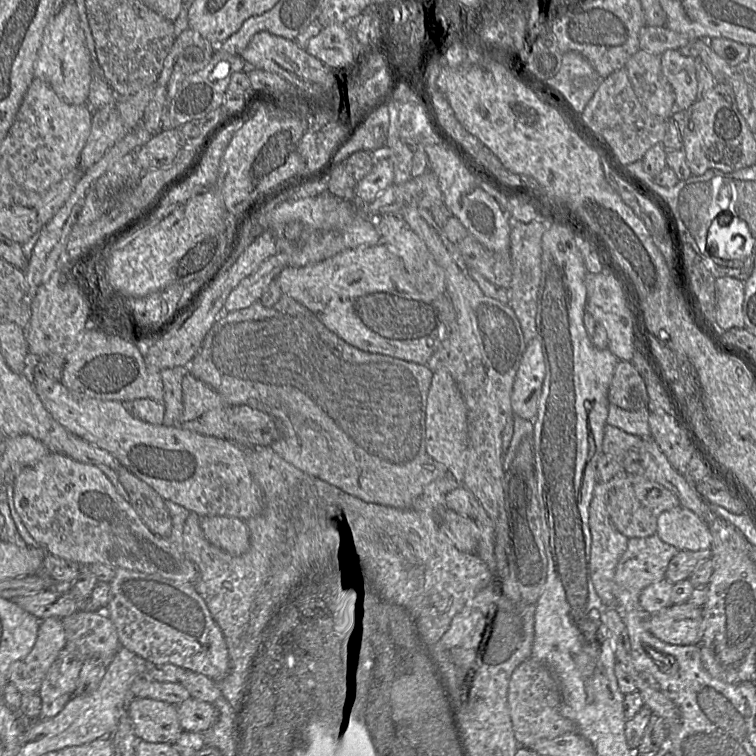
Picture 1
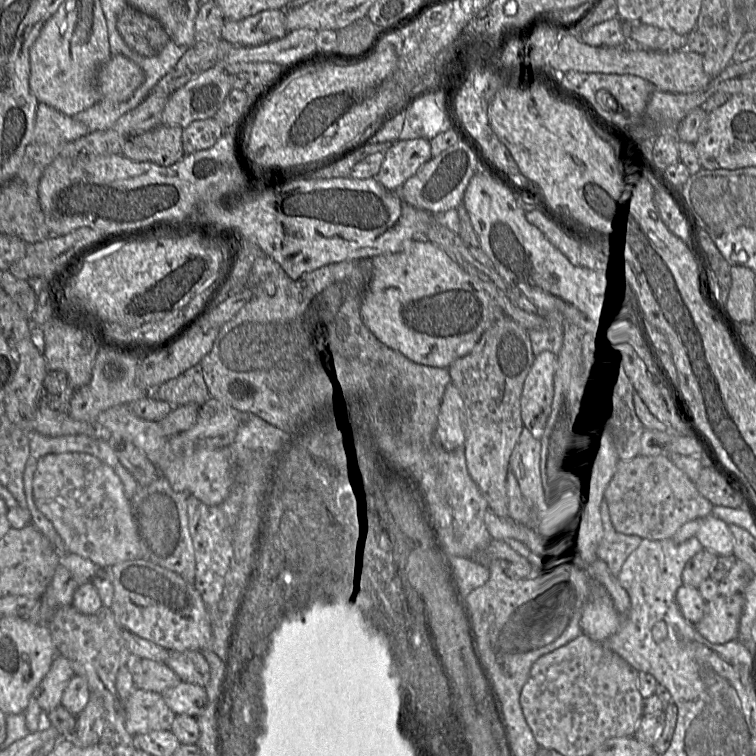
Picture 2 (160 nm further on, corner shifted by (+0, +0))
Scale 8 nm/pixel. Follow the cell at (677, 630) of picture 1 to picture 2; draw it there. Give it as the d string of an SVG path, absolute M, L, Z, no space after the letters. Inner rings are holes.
M742 593L718 595L706 602L704 615L694 624L695 629L712 644L725 644L735 640L743 607Z

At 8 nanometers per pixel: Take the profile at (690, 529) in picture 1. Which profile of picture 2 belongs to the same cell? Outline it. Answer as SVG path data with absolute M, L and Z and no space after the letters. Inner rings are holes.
M712 515L696 520L700 525L694 537L703 549L717 556L732 556L734 539L727 523Z

